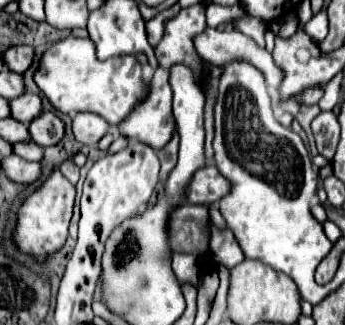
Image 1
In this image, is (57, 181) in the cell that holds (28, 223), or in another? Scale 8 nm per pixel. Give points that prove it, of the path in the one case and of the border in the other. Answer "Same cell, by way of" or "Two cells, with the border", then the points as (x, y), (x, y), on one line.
Same cell, by way of (47, 202)

